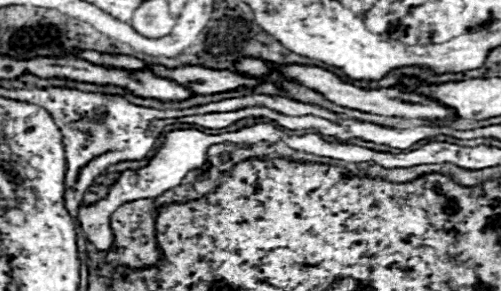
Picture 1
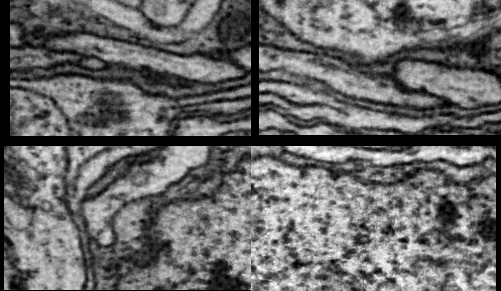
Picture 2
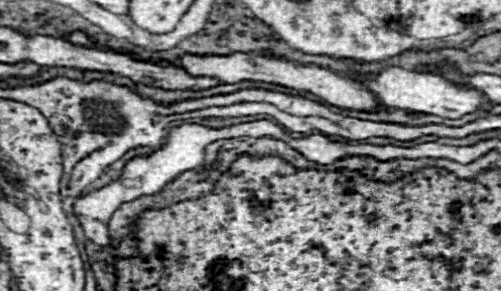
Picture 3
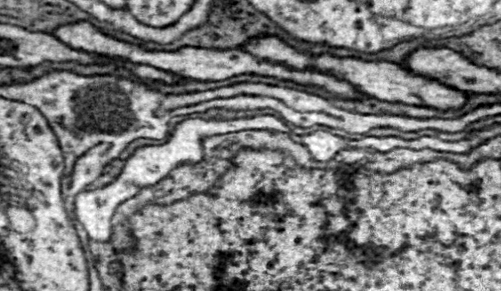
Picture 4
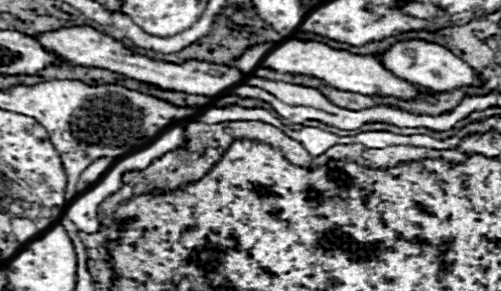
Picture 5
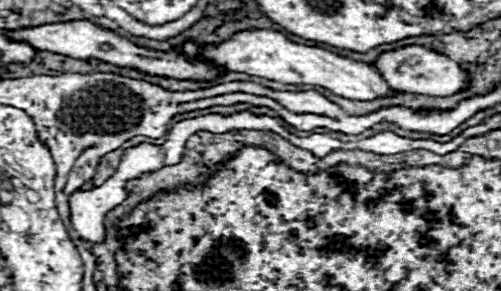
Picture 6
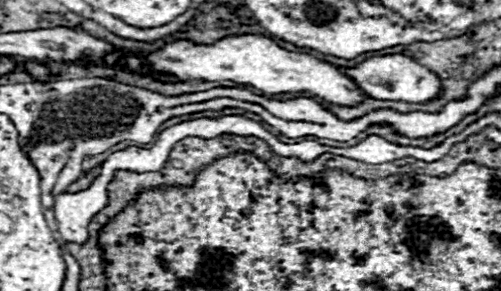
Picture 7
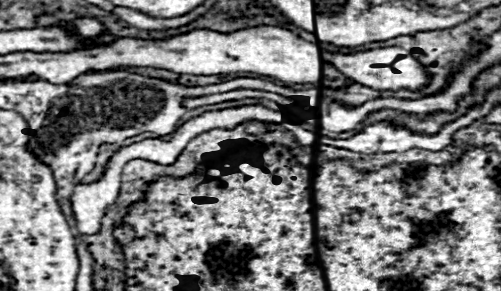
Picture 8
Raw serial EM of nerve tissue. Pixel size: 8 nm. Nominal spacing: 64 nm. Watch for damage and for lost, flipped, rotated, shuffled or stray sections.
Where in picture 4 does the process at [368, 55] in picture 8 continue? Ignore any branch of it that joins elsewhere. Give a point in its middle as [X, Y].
[453, 70]

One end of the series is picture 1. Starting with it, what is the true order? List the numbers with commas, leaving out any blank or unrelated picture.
1, 2, 3, 4, 5, 6, 7, 8

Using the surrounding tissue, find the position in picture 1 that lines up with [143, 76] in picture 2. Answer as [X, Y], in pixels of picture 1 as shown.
[133, 86]

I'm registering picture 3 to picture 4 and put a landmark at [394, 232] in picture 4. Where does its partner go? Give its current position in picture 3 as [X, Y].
[391, 237]

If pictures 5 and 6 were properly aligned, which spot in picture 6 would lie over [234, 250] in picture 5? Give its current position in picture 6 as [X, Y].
[239, 257]

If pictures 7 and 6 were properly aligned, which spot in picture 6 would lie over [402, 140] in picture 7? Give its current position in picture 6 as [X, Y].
[414, 131]

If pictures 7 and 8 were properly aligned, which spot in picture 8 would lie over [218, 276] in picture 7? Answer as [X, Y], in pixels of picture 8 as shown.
[240, 268]

